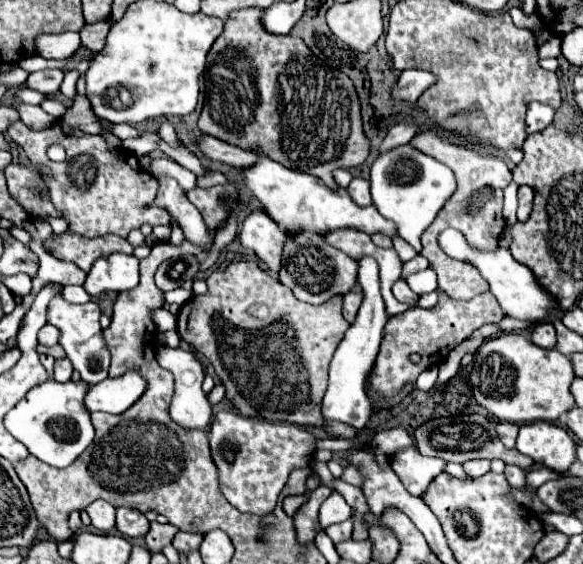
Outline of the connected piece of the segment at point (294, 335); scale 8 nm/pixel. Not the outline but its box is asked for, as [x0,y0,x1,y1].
[178,261,356,439]

